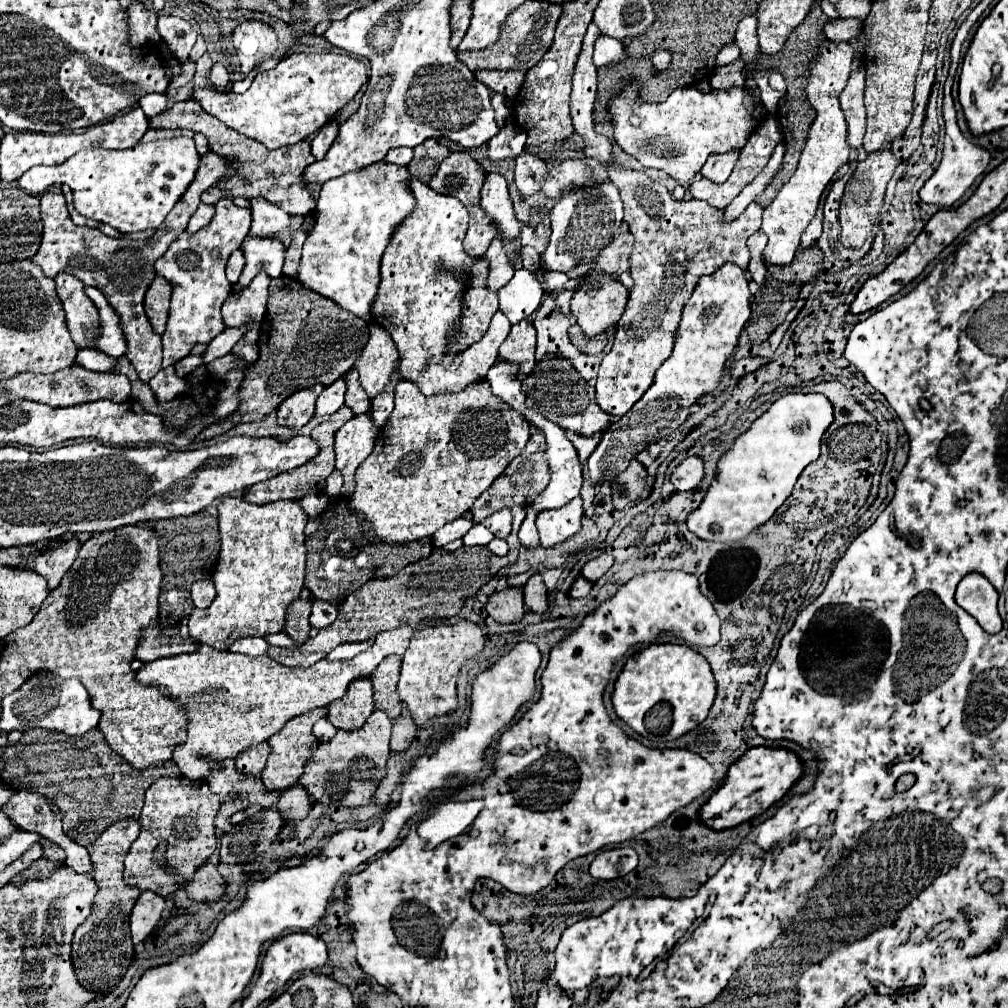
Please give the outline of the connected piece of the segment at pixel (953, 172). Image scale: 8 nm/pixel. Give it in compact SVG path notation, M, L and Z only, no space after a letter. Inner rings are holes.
M944 86L944 106L942 106L942 112L944 112L944 130L946 130L946 138L944 138L944 156L942 156L942 162L938 166L938 170L926 180L926 184L922 186L920 190L920 200L926 202L926 204L938 204L938 206L952 206L954 202L958 202L964 192L972 186L972 182L986 170L988 166L988 160L990 160L990 154L968 142L958 124L956 124L956 110L954 110L954 100L952 100L952 94L950 94L952 86Z

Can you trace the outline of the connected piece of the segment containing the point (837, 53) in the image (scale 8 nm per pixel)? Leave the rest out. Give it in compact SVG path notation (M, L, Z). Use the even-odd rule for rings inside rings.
M824 40L820 44L820 52L810 62L806 98L814 106L818 116L816 116L816 120L814 120L814 124L810 128L806 146L802 150L802 158L798 162L798 170L782 186L782 190L778 192L774 202L764 210L762 232L768 236L764 256L766 256L766 262L770 262L770 264L784 266L784 264L792 262L794 252L800 246L800 236L806 230L808 222L814 218L820 196L822 196L826 184L830 182L834 172L842 164L848 162L848 156L850 156L852 148L846 142L846 120L844 120L844 114L840 110L838 96L846 86L846 80L850 76L850 66L852 66L854 58L856 58L856 50L850 46L850 42Z

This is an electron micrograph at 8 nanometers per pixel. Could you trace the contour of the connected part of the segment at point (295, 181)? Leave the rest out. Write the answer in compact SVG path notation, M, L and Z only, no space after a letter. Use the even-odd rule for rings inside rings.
M192 98L184 100L184 102L176 102L166 112L150 118L148 124L150 124L150 128L188 128L188 130L194 130L194 132L202 132L208 138L212 152L216 152L224 158L238 160L236 162L238 164L236 176L218 184L218 188L228 192L226 198L236 198L236 196L256 198L256 196L262 196L266 200L272 200L274 204L278 204L280 208L284 208L292 216L294 214L306 216L316 208L312 192L306 188L306 184L302 184L302 172L314 162L314 156L310 152L310 144L306 140L302 144L268 150L264 144L258 144L256 140L234 132L232 128L222 124L218 118L204 112L200 108L200 104Z

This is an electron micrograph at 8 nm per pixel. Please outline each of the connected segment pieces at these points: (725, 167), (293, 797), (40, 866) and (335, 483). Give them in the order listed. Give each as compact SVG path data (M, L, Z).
M734 150L726 152L726 154L712 154L702 168L702 176L716 184L724 184L726 178L732 174L736 160L738 160L738 152L734 152Z
M296 784L294 788L286 788L286 792L280 794L276 806L284 820L302 820L310 812L310 796L300 784Z
M40 858L40 860L36 860L28 870L20 872L18 876L14 876L10 882L22 884L22 882L32 880L32 878L46 878L46 876L50 876L54 870L58 870L60 866L62 866L62 864L56 864L56 862L50 862L50 860L46 860L46 858Z
M334 470L330 474L330 478L326 480L326 492L328 492L328 496L338 496L340 488L342 488L342 476Z

